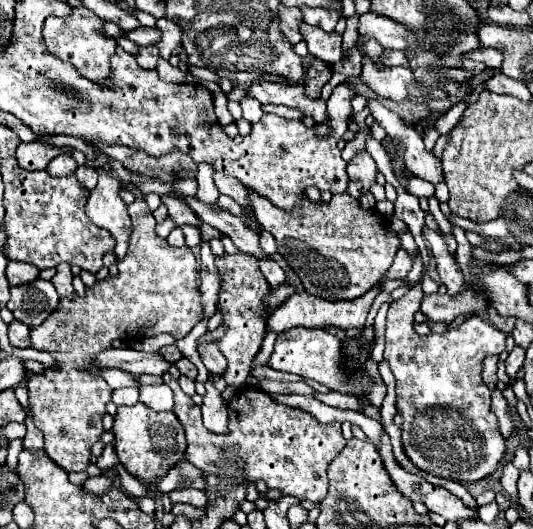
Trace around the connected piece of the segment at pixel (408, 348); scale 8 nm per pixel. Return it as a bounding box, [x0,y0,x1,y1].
[367,134,507,482]

